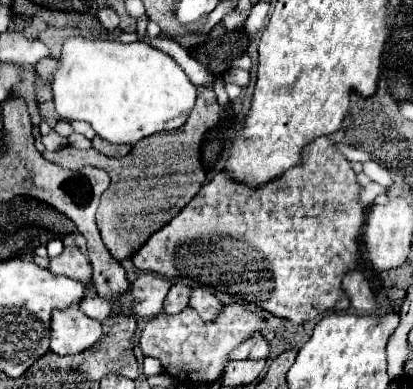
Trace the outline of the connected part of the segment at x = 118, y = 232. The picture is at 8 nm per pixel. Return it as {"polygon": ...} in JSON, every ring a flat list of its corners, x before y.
{"polygon":[[200,97,190,113,188,121,178,131,166,131,162,135,152,135,138,141,126,157,106,157,96,149,76,149,66,145,58,151,44,151,44,159,68,167,78,169,84,165,102,167,110,175,110,187,102,193,102,201,98,207,98,229,104,245,116,261,130,259,138,247,150,239,152,233,162,229,172,217,180,213,180,209,200,191,204,185,206,173,200,163,200,141,206,131,218,126,220,110,217,103,206,105]]}

